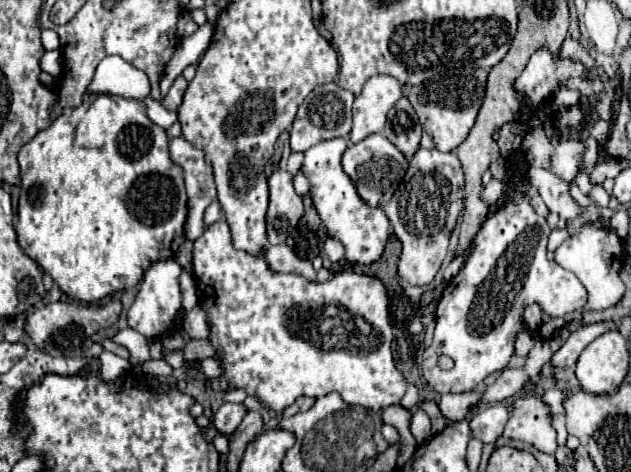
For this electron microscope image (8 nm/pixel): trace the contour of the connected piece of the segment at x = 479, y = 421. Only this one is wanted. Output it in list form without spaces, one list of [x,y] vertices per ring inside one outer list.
[[[493,404],[493,406],[487,406],[485,410],[477,410],[475,416],[471,418],[471,432],[473,432],[473,438],[479,438],[481,442],[495,442],[507,420],[509,420],[509,408],[505,404]]]

